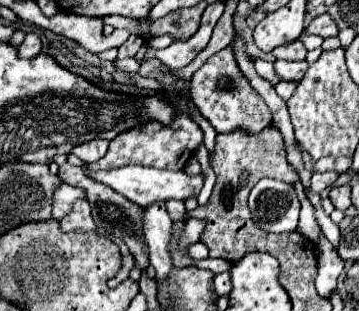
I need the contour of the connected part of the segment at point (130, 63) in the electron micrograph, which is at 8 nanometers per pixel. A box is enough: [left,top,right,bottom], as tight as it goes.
[114,58,140,72]

